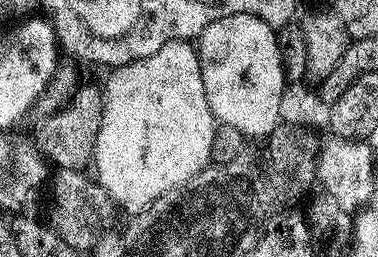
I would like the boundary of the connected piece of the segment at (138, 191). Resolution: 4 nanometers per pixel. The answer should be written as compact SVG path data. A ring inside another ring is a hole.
M173 40L168 42L168 46L160 46L160 50L156 50L156 54L115 68L107 76L110 77L107 78L106 84L104 83L104 91L102 93L104 118L100 122L100 134L96 134L96 150L94 151L92 168L96 173L98 183L110 195L110 199L114 201L115 205L121 211L123 208L124 211L130 212L129 214L137 214L148 210L148 206L152 206L156 202L156 198L160 198L168 190L184 186L184 182L188 182L196 174L200 174L204 168L210 167L212 163L210 159L212 154L212 138L214 137L216 121L212 110L208 106L208 94L204 94L204 78L200 74L198 50L191 41Z

